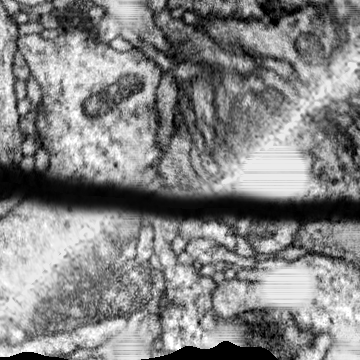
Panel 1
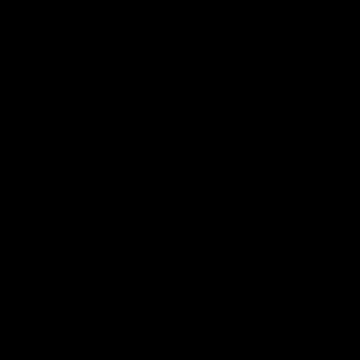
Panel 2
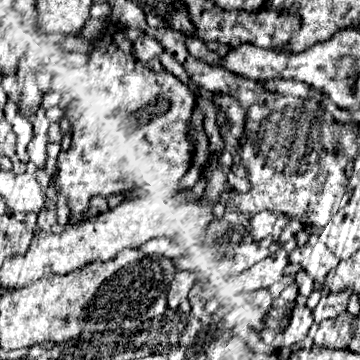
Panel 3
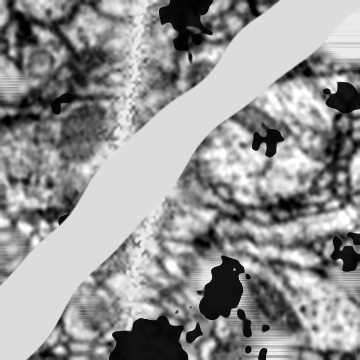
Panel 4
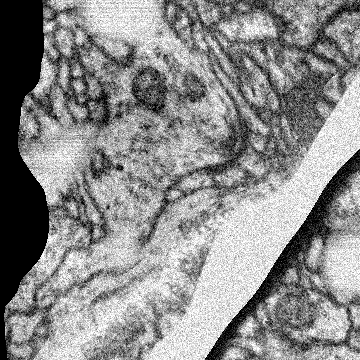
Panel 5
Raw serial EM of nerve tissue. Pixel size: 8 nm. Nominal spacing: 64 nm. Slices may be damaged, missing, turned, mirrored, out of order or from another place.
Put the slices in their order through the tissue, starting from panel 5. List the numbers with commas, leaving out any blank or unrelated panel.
5, 3, 1, 4

